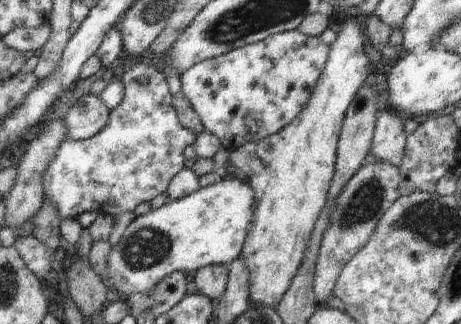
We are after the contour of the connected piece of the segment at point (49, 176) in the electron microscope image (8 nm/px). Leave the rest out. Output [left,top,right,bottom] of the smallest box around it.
[44,62,196,219]

